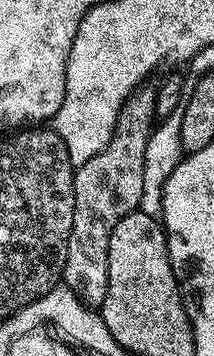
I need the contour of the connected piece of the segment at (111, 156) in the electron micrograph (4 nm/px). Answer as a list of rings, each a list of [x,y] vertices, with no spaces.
[[[144,82],[123,102],[119,116],[115,122],[115,130],[111,142],[95,154],[95,158],[87,158],[87,162],[76,165],[73,174],[75,186],[75,218],[71,226],[71,234],[67,242],[67,258],[61,271],[64,287],[71,289],[83,303],[91,309],[97,310],[109,298],[109,247],[111,234],[115,226],[127,214],[138,211],[143,198],[143,162],[147,154],[149,134],[154,127],[154,116],[157,110],[158,85]]]

